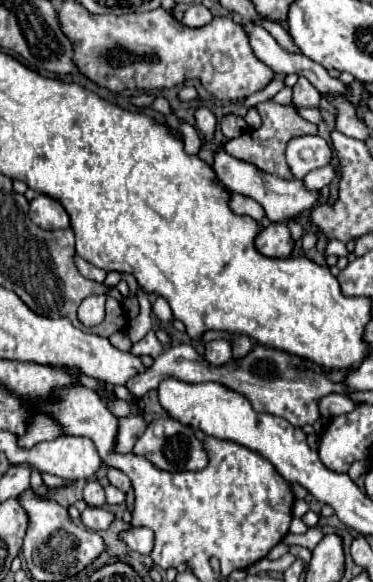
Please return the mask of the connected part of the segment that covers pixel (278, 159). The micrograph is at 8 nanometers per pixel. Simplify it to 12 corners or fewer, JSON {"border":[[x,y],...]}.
{"border":[[256,106],[262,126],[222,144],[234,158],[294,180],[284,152],[318,134],[292,106]]}

